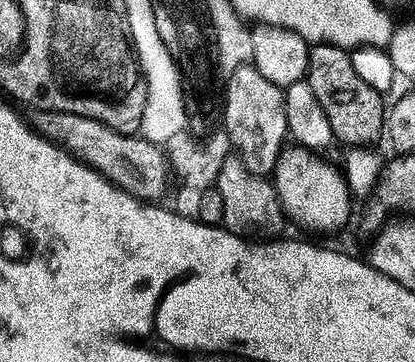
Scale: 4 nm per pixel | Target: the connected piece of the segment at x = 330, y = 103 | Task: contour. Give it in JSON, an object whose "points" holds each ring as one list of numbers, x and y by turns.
{"points":[[314,45,310,50,308,80,320,107,324,107,324,115,332,123,335,142,343,141,346,147,374,147,381,137,383,140,388,129,388,105,382,102,383,94,357,75,347,50,335,45]]}

